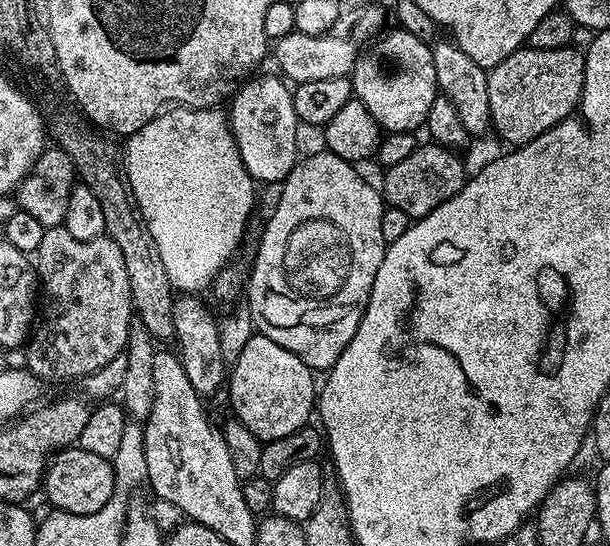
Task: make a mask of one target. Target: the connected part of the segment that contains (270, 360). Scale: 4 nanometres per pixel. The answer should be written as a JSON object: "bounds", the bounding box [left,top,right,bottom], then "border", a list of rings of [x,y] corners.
{"bounds":[228,333,316,441],"border":[[[255,333],[248,345],[240,353],[238,359],[233,360],[232,370],[228,375],[228,391],[230,387],[230,407],[233,418],[239,419],[256,437],[269,441],[276,437],[288,437],[288,433],[296,433],[296,429],[307,426],[316,411],[316,383],[314,387],[315,372],[296,353],[288,353],[276,341],[268,341],[268,337]]]}

